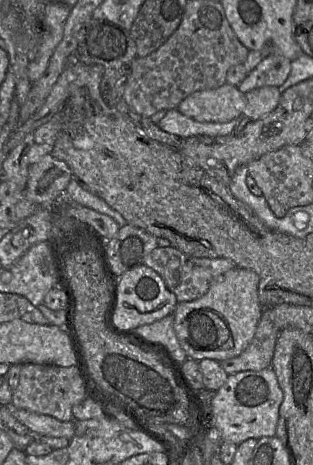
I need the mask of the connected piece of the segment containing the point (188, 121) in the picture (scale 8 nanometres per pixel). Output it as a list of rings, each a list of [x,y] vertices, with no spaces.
[[[178,109],[168,110],[166,115],[157,125],[168,133],[174,134],[182,139],[196,136],[227,136],[232,134],[239,122],[245,118],[244,114],[225,122],[199,122],[179,112]]]

